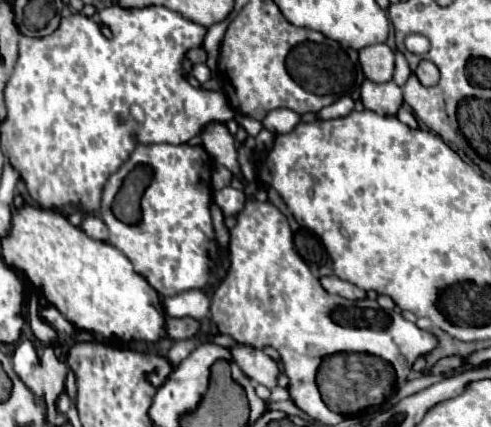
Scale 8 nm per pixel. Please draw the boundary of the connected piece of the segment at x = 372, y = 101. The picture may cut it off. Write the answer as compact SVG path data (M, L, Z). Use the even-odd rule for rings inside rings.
M362 83L362 103L366 109L376 111L378 115L396 115L402 107L402 89L394 83Z

